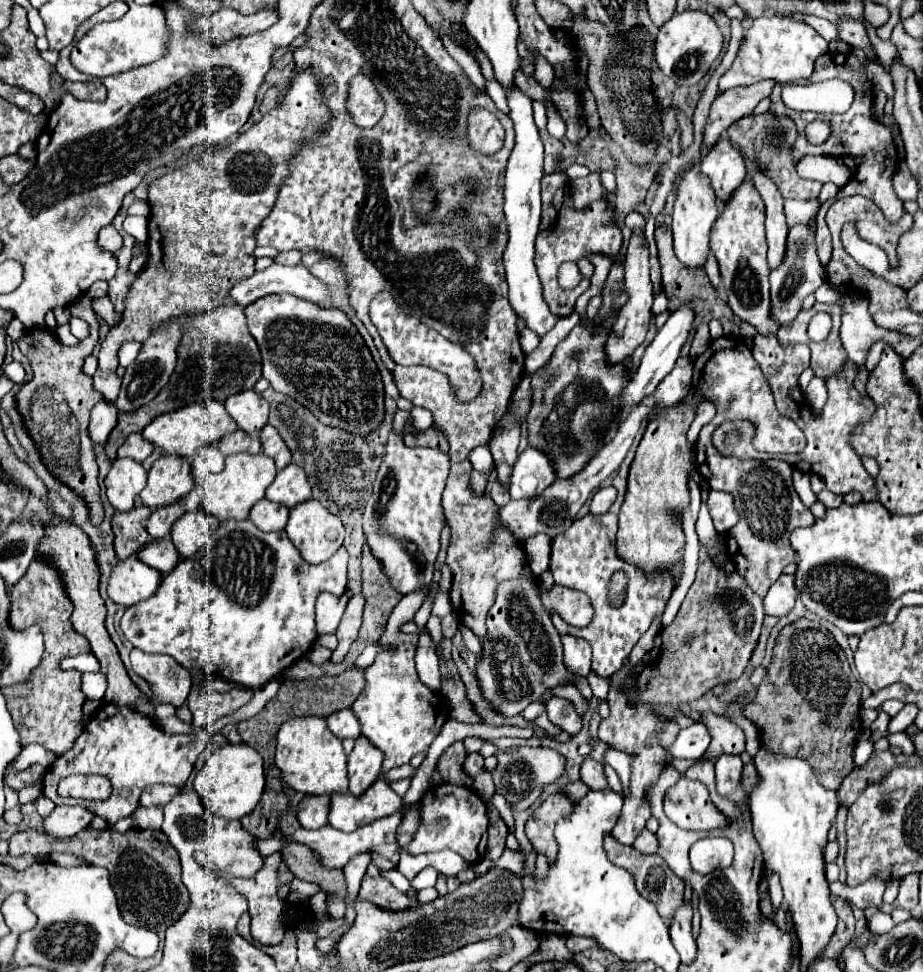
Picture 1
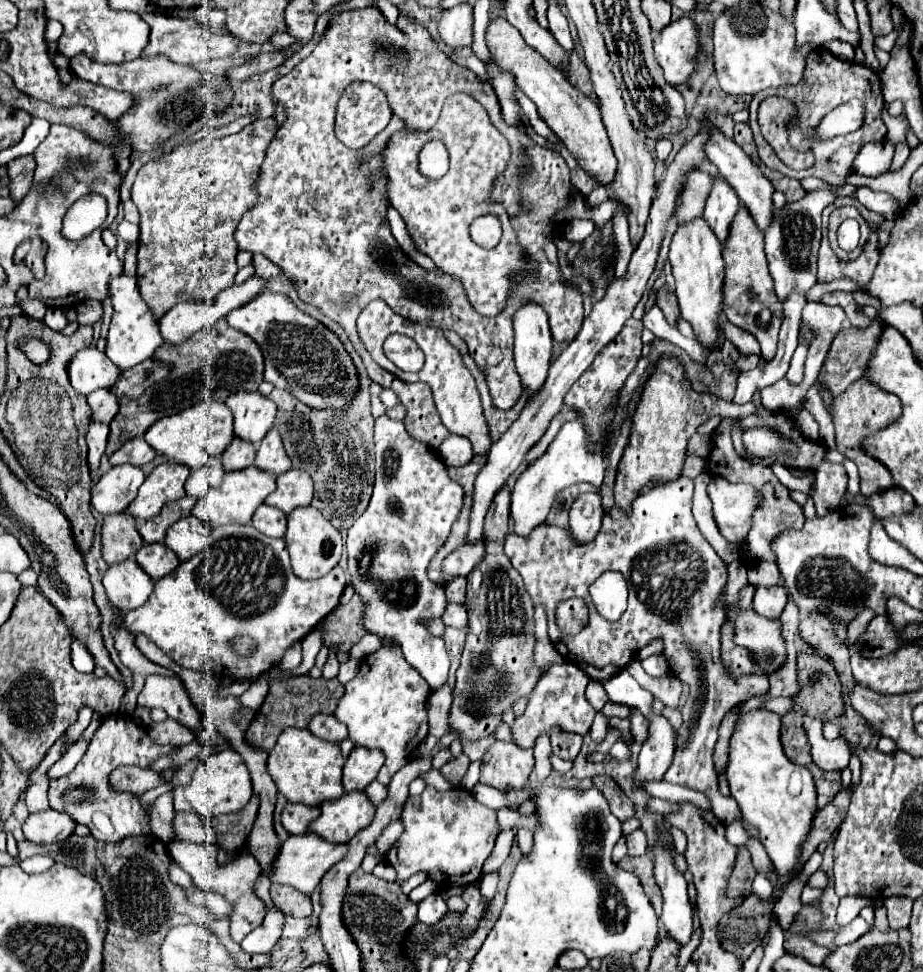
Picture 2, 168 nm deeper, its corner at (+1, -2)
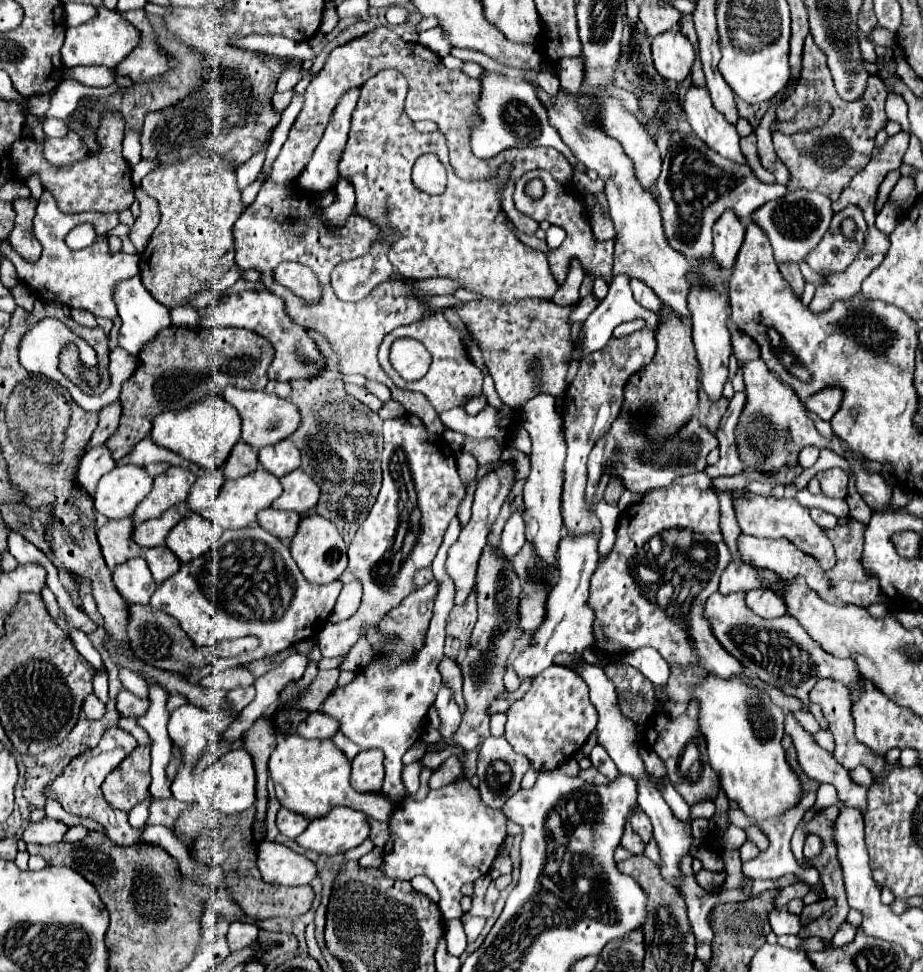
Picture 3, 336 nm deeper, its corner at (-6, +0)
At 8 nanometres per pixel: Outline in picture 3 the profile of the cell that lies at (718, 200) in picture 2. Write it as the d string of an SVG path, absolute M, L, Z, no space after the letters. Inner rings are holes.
M726 210L714 224L714 254L724 270L732 270L744 240L744 224L734 210Z

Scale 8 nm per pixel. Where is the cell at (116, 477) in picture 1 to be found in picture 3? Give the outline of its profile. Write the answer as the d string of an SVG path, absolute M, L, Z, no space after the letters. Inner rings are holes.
M136 464L116 466L104 474L94 492L94 508L106 518L128 518L152 488L148 472Z

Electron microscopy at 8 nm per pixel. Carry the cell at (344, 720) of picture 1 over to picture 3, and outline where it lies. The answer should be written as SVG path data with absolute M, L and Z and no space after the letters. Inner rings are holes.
M312 712L300 726L298 734L304 738L332 738L340 726L336 726L336 720L324 712Z

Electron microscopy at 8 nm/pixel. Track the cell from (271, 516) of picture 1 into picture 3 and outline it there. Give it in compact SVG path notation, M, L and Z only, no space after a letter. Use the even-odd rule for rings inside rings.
M264 508L258 512L258 524L268 530L270 534L288 540L296 534L300 516L296 512L286 512L286 510L276 510L276 508Z

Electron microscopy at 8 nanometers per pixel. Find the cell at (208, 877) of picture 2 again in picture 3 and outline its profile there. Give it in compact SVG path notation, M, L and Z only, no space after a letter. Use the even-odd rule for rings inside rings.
M232 922L230 924L230 930L228 930L228 944L230 944L230 950L238 950L238 948L244 948L248 946L250 942L254 942L258 938L258 932L260 928L252 922Z

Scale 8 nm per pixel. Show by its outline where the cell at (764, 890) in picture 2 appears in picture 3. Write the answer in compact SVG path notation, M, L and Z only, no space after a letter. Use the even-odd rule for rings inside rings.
M804 792L804 796L802 796L802 800L800 800L800 804L796 806L796 808L792 808L792 810L788 810L782 818L778 818L778 820L766 820L766 822L756 822L754 818L748 818L742 810L738 808L729 808L728 810L728 820L734 824L734 826L740 826L740 828L746 828L746 826L750 826L750 824L756 824L756 826L760 826L762 830L764 830L764 834L768 836L768 840L770 840L770 846L768 846L768 850L764 850L764 852L760 852L754 860L750 860L750 862L746 862L744 864L744 874L748 874L752 880L778 880L778 878L782 878L784 874L795 874L807 883L811 885L815 885L820 880L819 872L813 868L803 868L801 867L796 858L794 858L794 854L792 854L792 848L790 848L790 838L792 838L792 832L794 832L794 828L796 828L796 824L800 822L800 818L802 818L802 814L814 804L814 800L816 800L816 794L810 794L810 792Z

